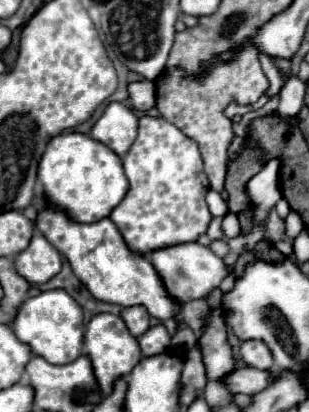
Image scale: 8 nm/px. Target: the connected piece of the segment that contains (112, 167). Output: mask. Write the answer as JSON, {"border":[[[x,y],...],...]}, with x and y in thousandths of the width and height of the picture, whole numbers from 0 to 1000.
{"border":[[[204,320],[152,350],[120,432],[165,500],[204,505],[223,529],[249,539],[314,539],[346,529],[417,461],[392,383],[340,350],[262,320]]]}

